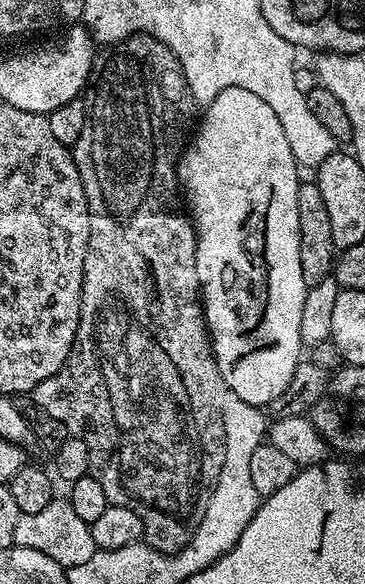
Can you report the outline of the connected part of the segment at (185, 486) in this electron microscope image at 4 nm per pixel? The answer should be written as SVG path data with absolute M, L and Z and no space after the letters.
M131 34L129 38L115 43L109 50L112 51L104 59L101 57L92 67L92 77L86 87L88 119L82 128L82 136L78 136L78 140L70 147L72 159L78 168L78 176L84 185L90 216L90 236L82 276L78 332L70 356L64 361L60 371L42 380L42 384L33 388L30 402L42 412L54 416L54 420L58 420L68 429L71 437L84 441L90 452L88 469L91 477L96 478L98 484L102 484L102 492L106 492L108 503L138 512L138 516L144 522L143 541L155 550L162 551L163 554L171 554L194 536L200 523L204 503L208 501L208 495L212 493L214 484L218 480L218 472L222 472L224 459L222 412L225 402L230 397L226 384L218 372L218 364L212 354L212 340L208 337L208 326L204 322L204 307L200 301L200 285L196 272L196 230L192 226L191 217L182 209L182 198L178 193L176 177L178 152L183 151L186 139L193 129L194 119L198 114L198 104L192 99L192 90L188 87L182 64L174 56L172 49L159 42L157 38L152 38L149 34Z

